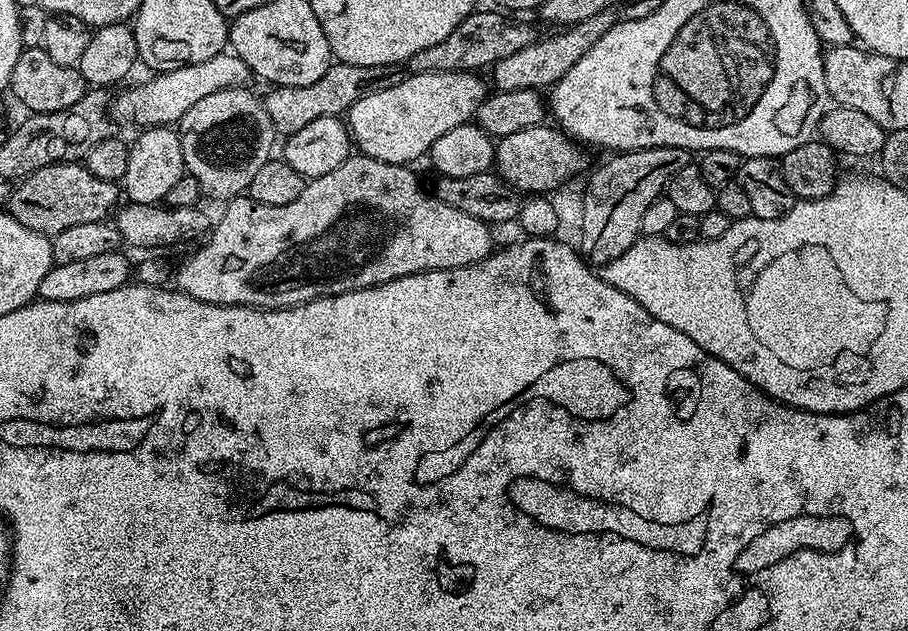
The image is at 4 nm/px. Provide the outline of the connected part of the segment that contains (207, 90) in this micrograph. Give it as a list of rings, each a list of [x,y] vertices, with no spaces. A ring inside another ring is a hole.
[[[231,50],[214,54],[214,58],[206,58],[206,62],[182,64],[178,68],[170,68],[159,74],[152,74],[149,80],[120,92],[110,104],[110,112],[117,121],[124,124],[137,124],[137,129],[162,128],[179,125],[180,119],[194,106],[194,102],[202,102],[209,94],[218,94],[218,90],[242,88],[253,79],[251,70],[242,62],[242,58]]]

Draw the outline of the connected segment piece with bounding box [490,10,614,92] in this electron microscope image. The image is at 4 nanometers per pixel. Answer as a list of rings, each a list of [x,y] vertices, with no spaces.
[[[608,10],[599,12],[561,31],[564,32],[561,36],[548,36],[545,40],[544,37],[538,38],[530,46],[526,46],[526,50],[514,50],[514,54],[492,65],[491,87],[498,92],[530,90],[531,88],[551,89],[553,84],[558,83],[566,75],[570,66],[574,66],[574,62],[578,62],[578,58],[582,58],[582,54],[586,54],[586,50],[590,50],[590,46],[594,46],[594,42],[598,42],[598,38],[602,38],[602,34],[606,34],[606,30],[612,28],[614,16],[611,15],[613,16],[613,13]]]

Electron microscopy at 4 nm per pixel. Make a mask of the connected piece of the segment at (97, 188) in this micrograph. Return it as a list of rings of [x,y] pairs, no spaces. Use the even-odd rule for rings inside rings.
[[[83,163],[51,164],[31,172],[13,187],[7,211],[22,222],[22,226],[51,238],[62,230],[70,230],[70,226],[82,226],[82,222],[107,221],[117,207],[116,199],[121,196],[121,189],[116,184],[94,178]]]

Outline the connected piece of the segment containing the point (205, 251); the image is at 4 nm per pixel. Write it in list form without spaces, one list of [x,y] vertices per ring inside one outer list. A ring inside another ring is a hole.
[[[353,154],[349,156],[346,162],[342,162],[342,166],[338,166],[338,170],[330,170],[330,174],[322,174],[318,178],[307,181],[302,190],[302,194],[298,194],[298,198],[294,198],[294,202],[286,202],[286,206],[266,206],[262,202],[254,202],[246,194],[231,197],[227,201],[228,204],[224,208],[224,213],[220,216],[220,221],[216,224],[216,229],[212,232],[212,237],[201,246],[197,252],[192,252],[184,261],[180,264],[180,269],[176,268],[174,272],[174,284],[177,289],[186,294],[190,294],[194,298],[198,298],[202,302],[210,302],[211,304],[245,304],[248,308],[267,308],[270,301],[279,301],[281,305],[291,306],[293,304],[305,304],[308,300],[314,300],[317,296],[333,296],[334,294],[342,294],[343,292],[349,292],[350,290],[358,290],[359,288],[373,288],[379,284],[385,284],[390,282],[394,278],[402,278],[403,276],[409,276],[410,274],[418,274],[419,272],[433,272],[434,270],[446,270],[447,268],[461,268],[462,266],[470,266],[471,264],[477,264],[479,260],[485,260],[487,256],[491,256],[494,251],[494,245],[492,245],[492,236],[490,233],[489,225],[482,223],[478,218],[470,218],[470,214],[462,214],[462,210],[454,210],[454,206],[446,206],[446,202],[442,202],[431,191],[428,192],[420,185],[418,177],[412,173],[411,167],[402,164],[387,164],[382,162],[378,158],[370,158],[363,154]]]

